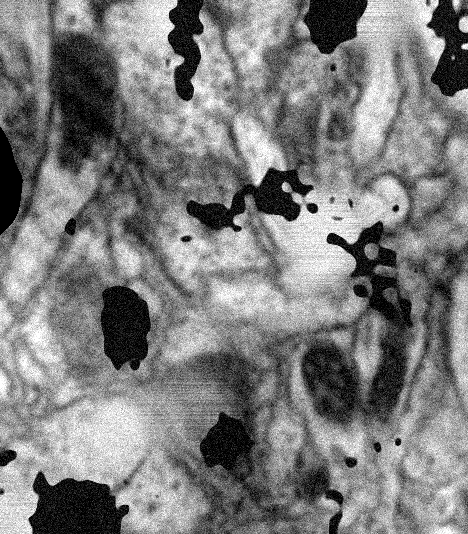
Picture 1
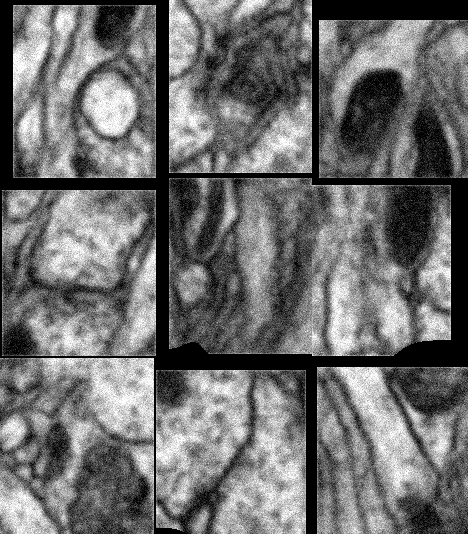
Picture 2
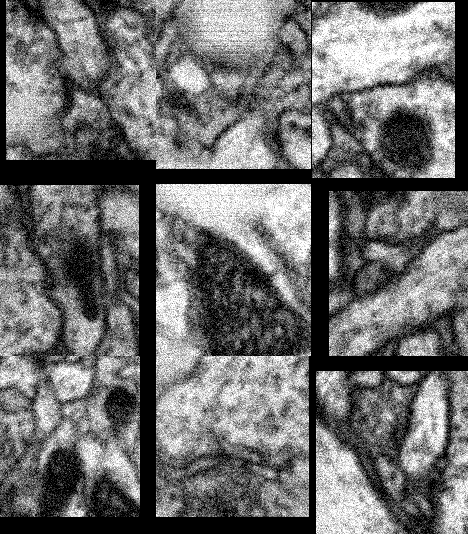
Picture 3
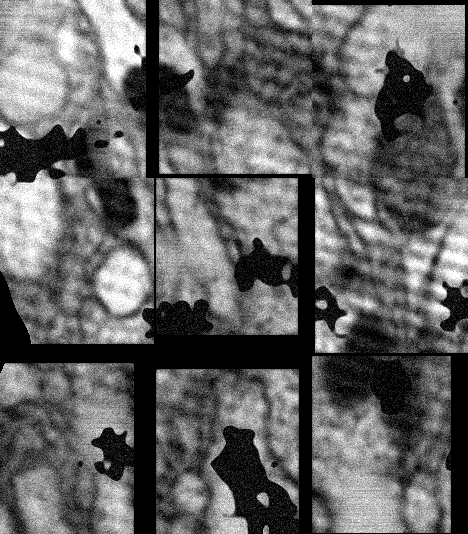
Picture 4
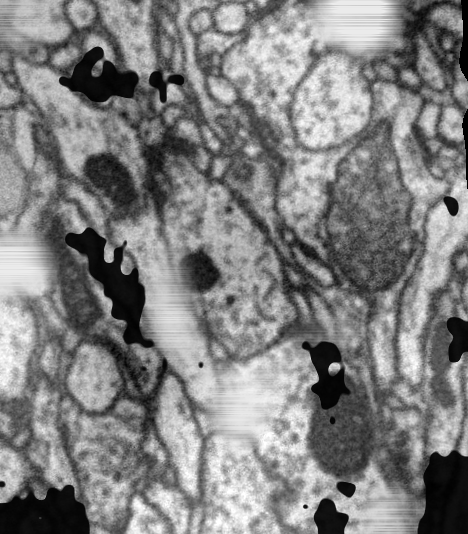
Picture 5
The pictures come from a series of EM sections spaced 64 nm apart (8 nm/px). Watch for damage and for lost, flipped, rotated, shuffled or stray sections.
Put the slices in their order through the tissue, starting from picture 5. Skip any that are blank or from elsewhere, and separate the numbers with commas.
5, 4, 2, 1, 3

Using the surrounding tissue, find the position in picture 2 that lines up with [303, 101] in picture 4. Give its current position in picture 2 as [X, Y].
[241, 88]

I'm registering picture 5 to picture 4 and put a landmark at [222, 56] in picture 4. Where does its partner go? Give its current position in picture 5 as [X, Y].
[165, 137]

